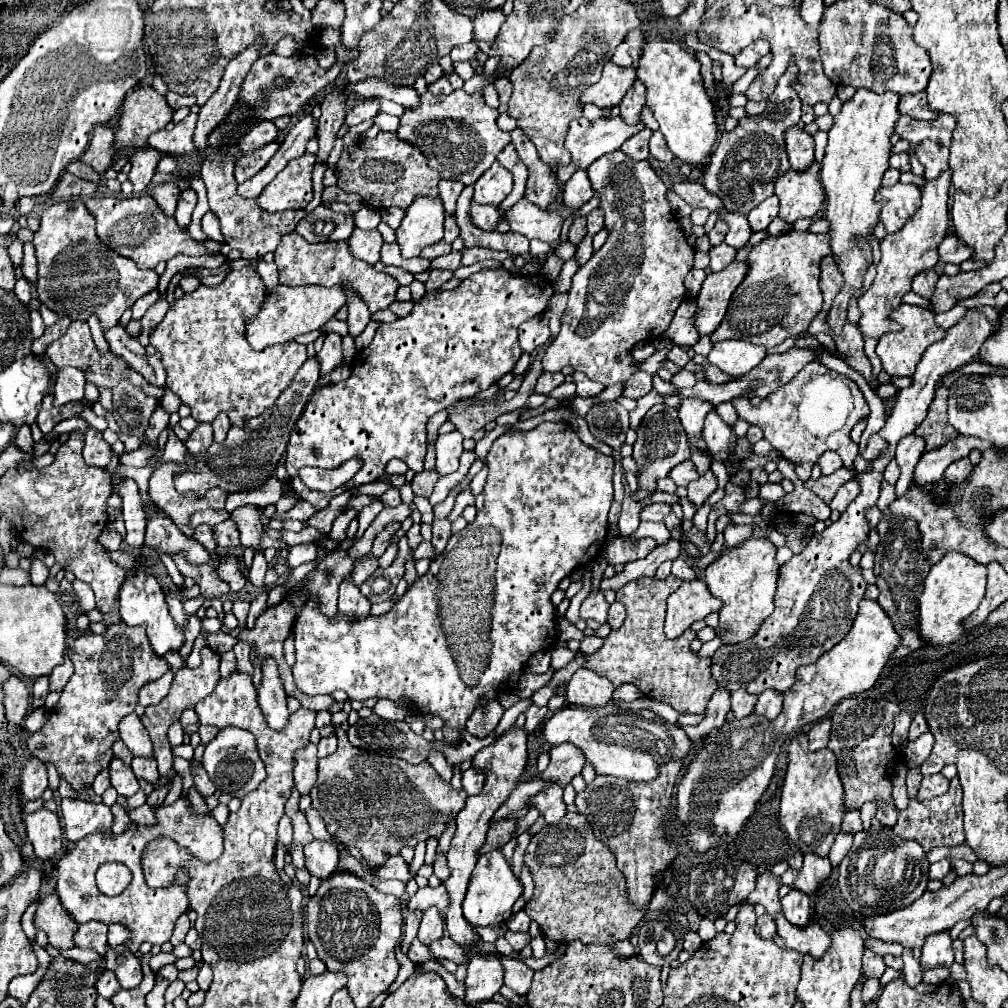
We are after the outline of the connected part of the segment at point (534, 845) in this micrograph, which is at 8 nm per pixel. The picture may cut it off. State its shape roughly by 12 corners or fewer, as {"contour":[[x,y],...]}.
{"contour":[[578,812],[534,834],[524,910],[568,944],[628,940],[648,911]]}

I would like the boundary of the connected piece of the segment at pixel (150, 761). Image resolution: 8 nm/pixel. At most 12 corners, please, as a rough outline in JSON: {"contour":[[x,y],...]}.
{"contour":[[134,756],[136,778],[150,784],[160,778],[154,758]]}

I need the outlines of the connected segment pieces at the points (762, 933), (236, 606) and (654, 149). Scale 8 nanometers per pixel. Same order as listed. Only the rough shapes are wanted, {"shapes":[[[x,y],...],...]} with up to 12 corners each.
{"shapes":[[[768,914],[758,918],[756,934],[770,940],[776,924]],[[238,600],[232,611],[239,625],[245,624],[250,603]],[[654,132],[650,154],[664,164],[672,164],[676,156],[668,152],[664,136]]]}

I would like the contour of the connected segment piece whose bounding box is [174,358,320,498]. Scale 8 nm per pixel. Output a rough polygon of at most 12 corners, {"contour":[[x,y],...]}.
{"contour":[[308,358],[264,414],[206,460],[188,452],[180,494],[250,492],[272,476],[318,378]]}

